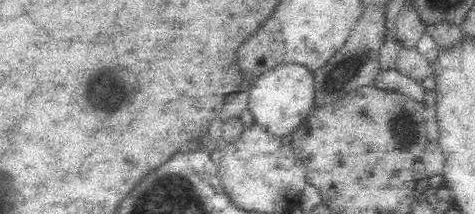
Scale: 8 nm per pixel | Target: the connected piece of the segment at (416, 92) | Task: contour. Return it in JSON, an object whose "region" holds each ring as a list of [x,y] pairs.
{"region":[[[397,68],[381,69],[371,80],[371,86],[379,90],[396,91],[411,97],[415,101],[423,102],[427,92],[416,80],[403,75]]]}

